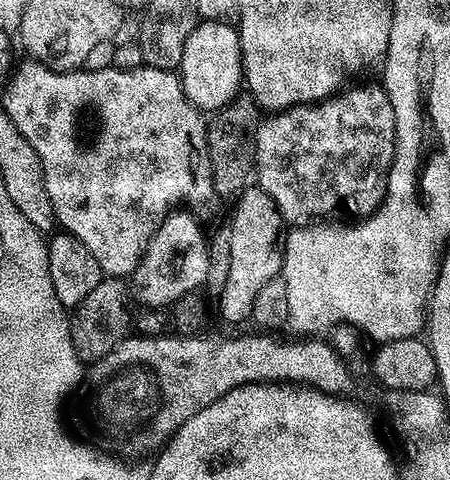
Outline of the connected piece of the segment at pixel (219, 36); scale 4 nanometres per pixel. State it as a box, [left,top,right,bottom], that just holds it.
[178,22,244,113]

